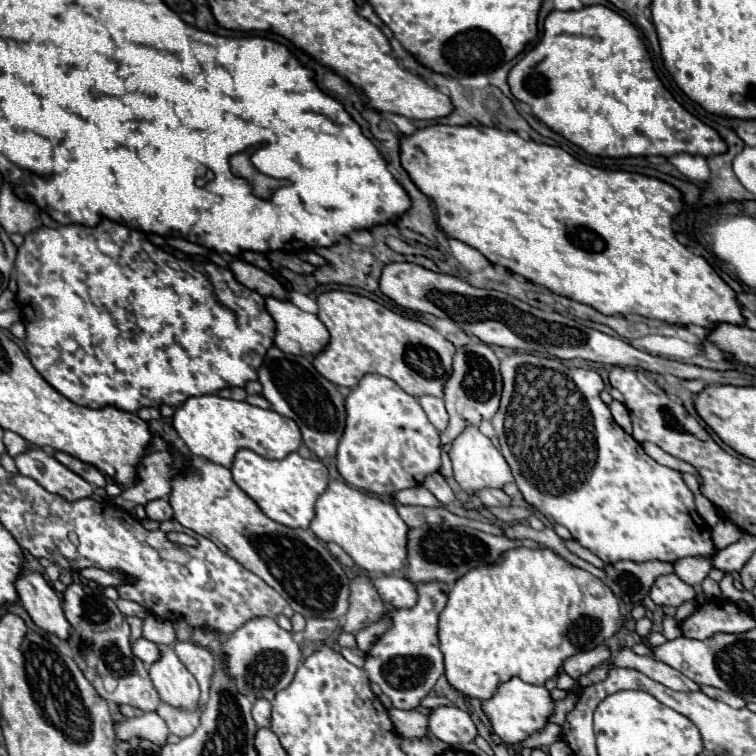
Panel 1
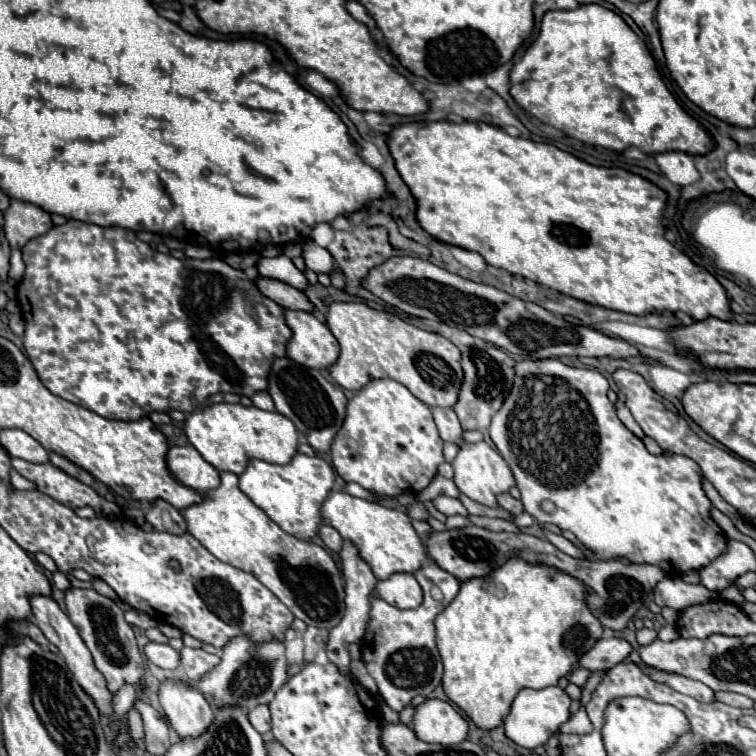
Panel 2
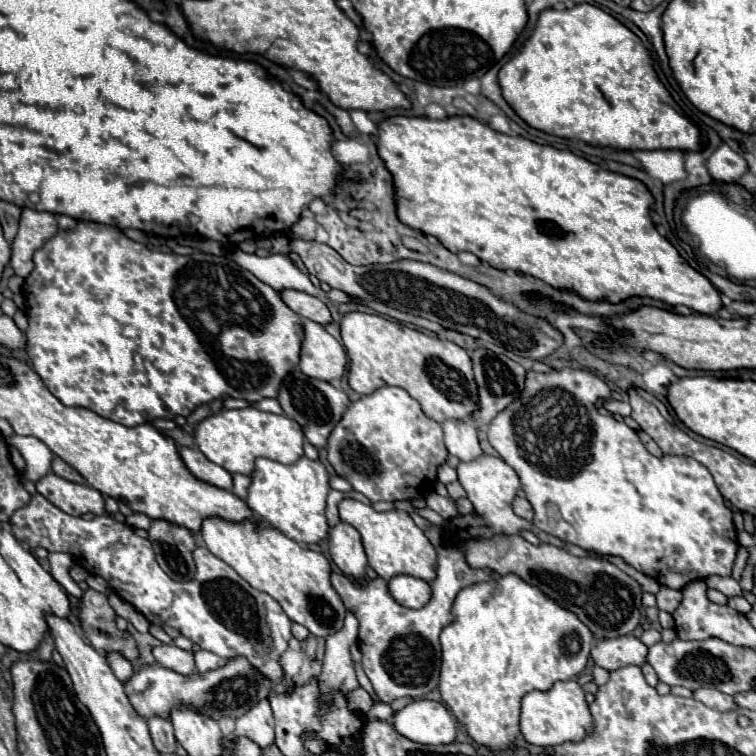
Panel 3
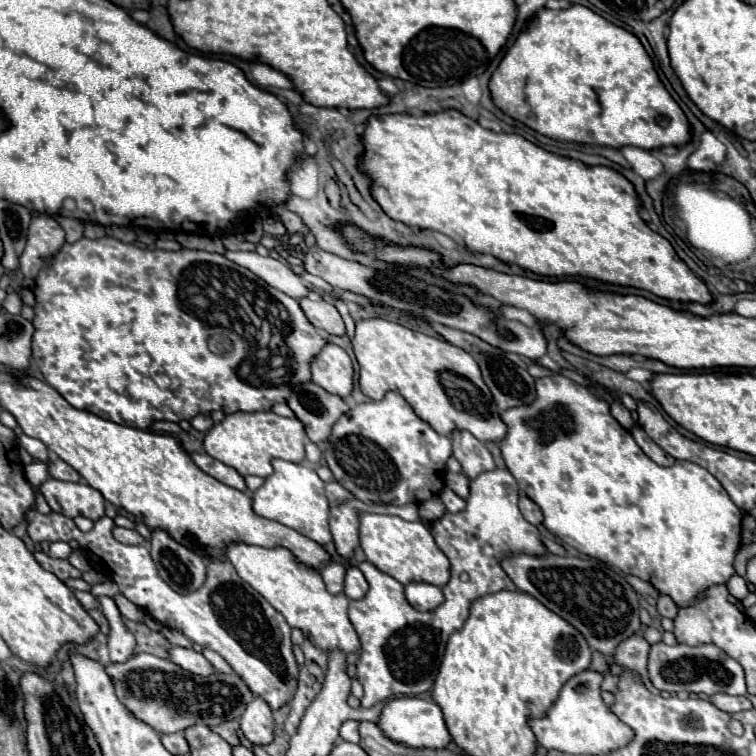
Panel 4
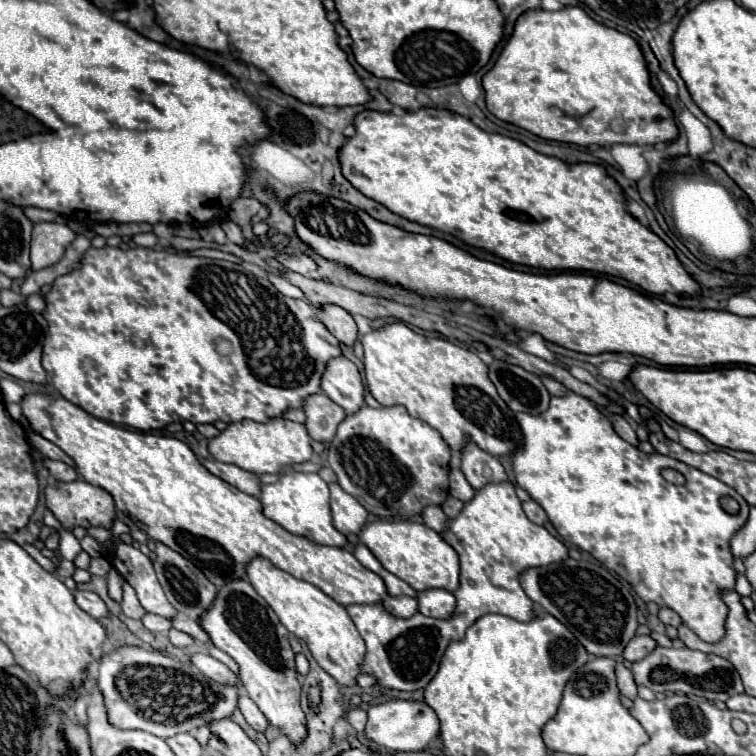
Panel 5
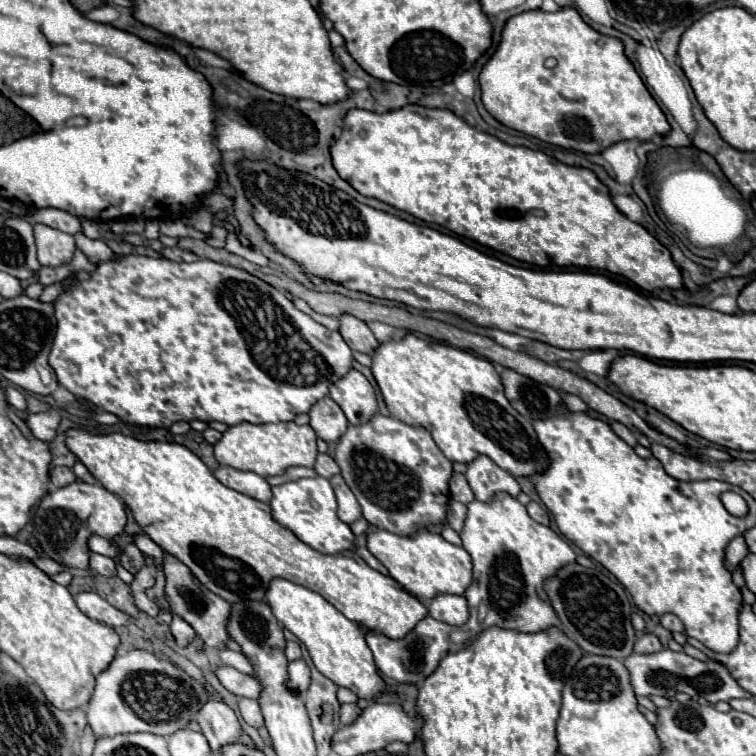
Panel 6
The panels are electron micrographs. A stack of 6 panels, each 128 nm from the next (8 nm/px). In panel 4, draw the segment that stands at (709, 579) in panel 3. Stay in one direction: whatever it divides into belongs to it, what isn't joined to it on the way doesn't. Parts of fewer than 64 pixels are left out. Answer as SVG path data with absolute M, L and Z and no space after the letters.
M732 576L732 578L726 582L726 588L728 588L728 592L730 592L734 598L738 598L738 600L742 600L742 598L748 594L746 580L744 580L742 576Z

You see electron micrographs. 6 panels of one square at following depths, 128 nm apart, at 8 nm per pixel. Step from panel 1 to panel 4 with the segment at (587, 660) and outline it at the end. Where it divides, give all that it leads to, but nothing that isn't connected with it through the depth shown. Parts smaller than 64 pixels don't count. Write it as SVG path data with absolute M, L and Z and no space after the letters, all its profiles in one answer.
M634 634L616 646L616 650L612 654L612 662L618 666L636 670L642 678L646 678L646 674L648 674L648 670L646 670L648 652L650 652L650 644L644 640L644 636Z

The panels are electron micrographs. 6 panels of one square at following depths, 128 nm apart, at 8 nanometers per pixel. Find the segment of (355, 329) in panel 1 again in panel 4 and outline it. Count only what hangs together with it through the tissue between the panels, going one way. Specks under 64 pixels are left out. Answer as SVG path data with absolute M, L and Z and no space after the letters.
M384 318L358 320L352 348L360 366L358 384L368 398L382 400L386 392L394 390L440 434L450 434L452 428L464 428L482 442L504 438L506 426L500 420L500 410L480 376L476 360L466 350Z

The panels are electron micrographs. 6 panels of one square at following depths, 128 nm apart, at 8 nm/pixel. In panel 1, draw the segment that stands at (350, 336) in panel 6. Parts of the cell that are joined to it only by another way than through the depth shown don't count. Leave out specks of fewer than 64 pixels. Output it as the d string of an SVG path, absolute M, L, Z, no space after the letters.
M234 258L230 260L228 264L230 272L234 274L234 278L244 284L246 288L258 292L260 296L272 296L272 298L280 298L280 300L286 300L288 298L288 292L286 288L280 284L280 280L276 280L274 276L270 276L268 272L256 268L254 264L250 262L244 262L240 258Z

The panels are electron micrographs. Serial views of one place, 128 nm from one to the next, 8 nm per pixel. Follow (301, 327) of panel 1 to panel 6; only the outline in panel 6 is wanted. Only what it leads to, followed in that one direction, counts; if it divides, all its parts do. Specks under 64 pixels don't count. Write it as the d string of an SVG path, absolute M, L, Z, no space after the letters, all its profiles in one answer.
M354 368L330 386L330 398L342 408L350 424L364 424L372 412L378 412L372 384Z

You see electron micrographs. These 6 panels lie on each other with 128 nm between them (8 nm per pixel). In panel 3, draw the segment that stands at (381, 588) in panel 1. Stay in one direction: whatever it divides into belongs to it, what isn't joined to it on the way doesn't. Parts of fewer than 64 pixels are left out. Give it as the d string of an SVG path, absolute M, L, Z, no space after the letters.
M398 574L390 578L388 592L400 606L406 606L406 608L422 608L430 600L428 582L406 574Z

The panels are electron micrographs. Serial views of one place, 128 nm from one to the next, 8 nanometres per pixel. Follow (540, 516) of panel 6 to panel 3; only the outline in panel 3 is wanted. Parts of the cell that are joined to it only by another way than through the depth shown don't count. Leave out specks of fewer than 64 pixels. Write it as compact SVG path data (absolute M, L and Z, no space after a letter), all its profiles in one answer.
M514 498L514 502L512 502L512 510L514 510L520 518L526 518L526 520L532 520L532 516L534 516L532 506L528 504L526 498Z

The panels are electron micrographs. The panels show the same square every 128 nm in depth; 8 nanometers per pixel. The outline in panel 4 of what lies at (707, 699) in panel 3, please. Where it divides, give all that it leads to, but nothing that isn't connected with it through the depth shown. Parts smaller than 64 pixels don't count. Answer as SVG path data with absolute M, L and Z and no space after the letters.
M712 694L710 696L710 702L720 708L722 712L728 712L728 714L734 714L734 712L742 712L742 710L750 710L752 704L746 696L730 696L730 694Z

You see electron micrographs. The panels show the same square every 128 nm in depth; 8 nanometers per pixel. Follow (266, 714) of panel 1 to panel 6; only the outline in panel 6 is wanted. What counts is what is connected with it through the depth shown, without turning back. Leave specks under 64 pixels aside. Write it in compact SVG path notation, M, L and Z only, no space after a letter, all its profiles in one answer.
M242 698L242 700L240 700L240 714L242 714L242 718L244 718L250 726L260 728L260 726L264 724L260 706L258 706L258 702L252 700L252 698Z

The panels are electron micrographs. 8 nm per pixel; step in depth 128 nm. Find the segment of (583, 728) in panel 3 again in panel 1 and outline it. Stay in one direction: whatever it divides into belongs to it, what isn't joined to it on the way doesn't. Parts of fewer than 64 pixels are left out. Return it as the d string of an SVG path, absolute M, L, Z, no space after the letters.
M512 678L504 684L498 684L492 698L482 702L482 710L488 716L492 730L504 740L504 744L516 744L546 726L548 716L554 712L554 700L544 686L526 684L520 678Z

